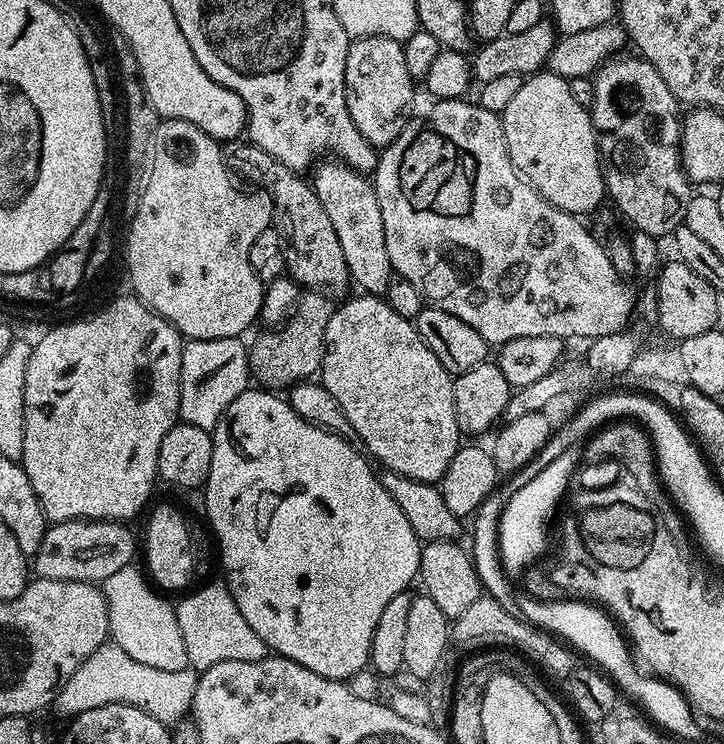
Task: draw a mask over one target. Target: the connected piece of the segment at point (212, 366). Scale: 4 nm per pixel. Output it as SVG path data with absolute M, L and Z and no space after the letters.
M231 336L213 340L188 340L185 343L180 367L179 419L183 423L209 430L215 428L228 409L228 404L249 387L248 348L244 342L243 339Z

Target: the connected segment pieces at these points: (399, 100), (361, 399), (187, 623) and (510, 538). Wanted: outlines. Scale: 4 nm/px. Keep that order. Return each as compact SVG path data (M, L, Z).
M361 36L349 43L344 79L346 110L350 110L350 118L354 118L354 126L358 126L362 138L366 138L366 142L370 142L373 148L377 150L387 148L404 129L410 116L408 107L412 104L412 84L414 77L410 74L410 70L406 70L404 45L401 41L392 40L389 36Z
M357 294L337 307L326 322L324 357L318 373L322 385L345 412L358 440L390 472L400 472L400 456L441 456L447 462L461 447L462 433L456 421L454 376L434 358L434 350L422 342L415 323L398 314L379 295Z
M223 583L208 584L205 588L200 588L197 592L189 591L189 596L181 595L180 604L175 605L176 617L178 618L178 630L182 630L182 642L186 642L186 658L189 665L197 670L203 670L214 666L218 662L254 662L262 660L266 655L266 645L254 630L250 630L250 622L242 618L238 606L234 602L232 593L228 591Z
M554 464L544 468L527 485L514 492L502 509L498 524L498 551L500 563L510 578L520 576L546 548L548 520L570 480L569 472L560 467Z

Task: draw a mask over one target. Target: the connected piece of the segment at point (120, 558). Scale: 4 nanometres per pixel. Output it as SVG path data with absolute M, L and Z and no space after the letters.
M62 520L53 523L34 557L34 572L41 580L77 580L96 584L133 563L138 540L123 523L114 520Z

